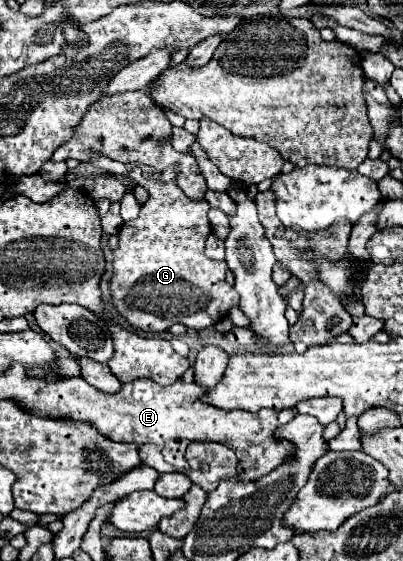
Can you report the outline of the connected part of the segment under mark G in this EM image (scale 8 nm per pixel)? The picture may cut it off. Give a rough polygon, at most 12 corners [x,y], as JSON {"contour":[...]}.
{"contour":[[149,192],[113,250],[115,308],[137,330],[217,324],[239,304],[205,256],[209,204]]}

